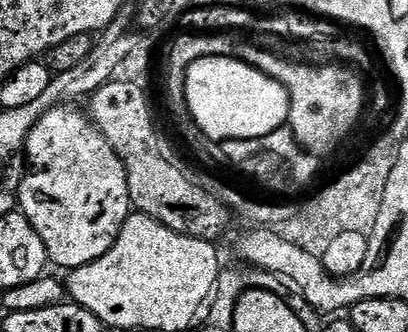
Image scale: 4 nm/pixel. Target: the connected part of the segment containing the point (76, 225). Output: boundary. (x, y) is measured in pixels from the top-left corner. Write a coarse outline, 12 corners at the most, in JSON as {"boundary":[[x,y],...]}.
{"boundary":[[83,108],[30,131],[18,209],[53,266],[106,255],[128,176]]}

